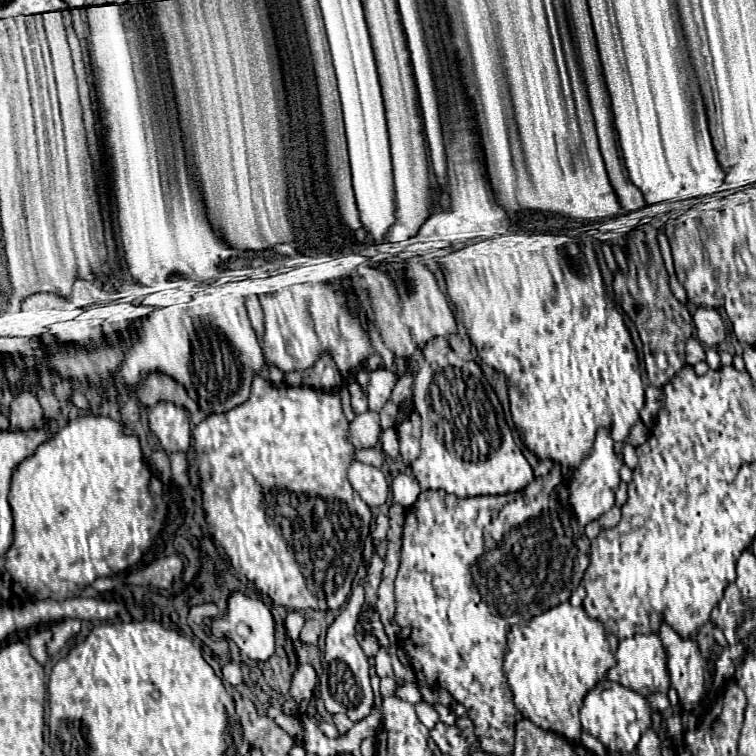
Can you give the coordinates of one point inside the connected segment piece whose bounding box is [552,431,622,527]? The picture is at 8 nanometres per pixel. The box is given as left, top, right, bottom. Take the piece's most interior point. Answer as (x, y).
(589, 490)

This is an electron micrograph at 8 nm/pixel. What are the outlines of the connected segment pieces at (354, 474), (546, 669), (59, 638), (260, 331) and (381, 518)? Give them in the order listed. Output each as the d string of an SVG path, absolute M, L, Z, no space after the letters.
M352 461L348 467L348 481L352 485L352 489L372 507L384 505L386 497L388 497L388 483L384 479L384 473L374 467L374 465L366 465L360 461Z
M568 601L532 617L526 625L516 625L508 633L504 677L516 709L540 729L558 733L570 741L580 739L580 707L586 693L614 665L616 659L602 623L590 619L582 607L572 607Z
M66 619L60 621L60 623L56 623L54 627L52 627L52 641L48 643L48 655L54 655L54 653L58 653L62 647L64 647L64 643L72 637L72 635L76 635L80 631L80 620L78 619Z
M256 295L246 297L246 309L248 309L248 317L252 321L252 327L258 335L258 339L262 339L262 335L264 335L264 313L262 313L262 307L260 307L260 301Z
M378 515L374 521L374 529L370 533L374 547L386 539L386 531L388 531L388 519L386 519L386 515Z

